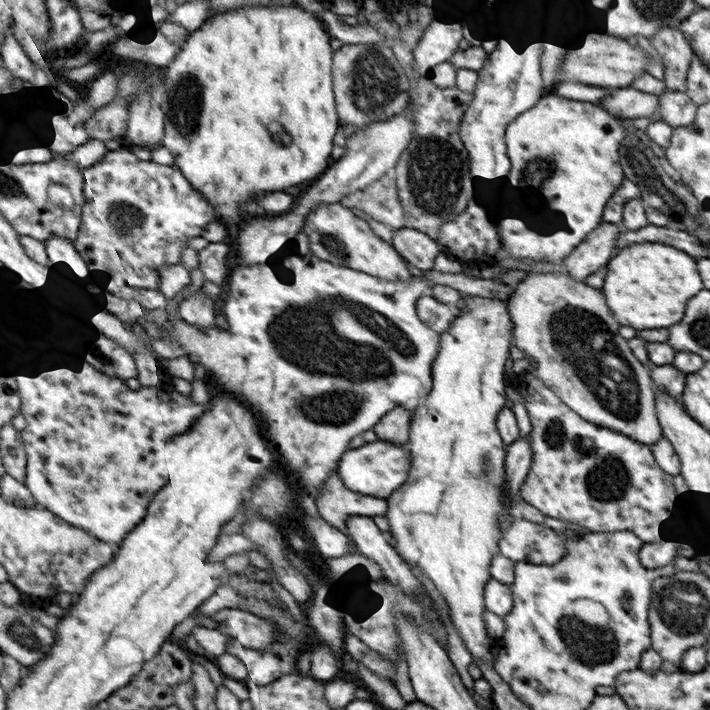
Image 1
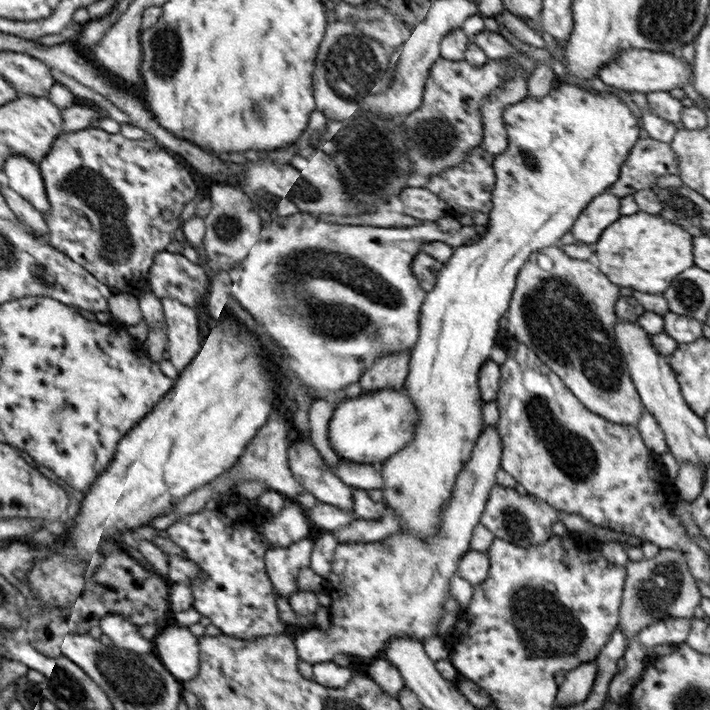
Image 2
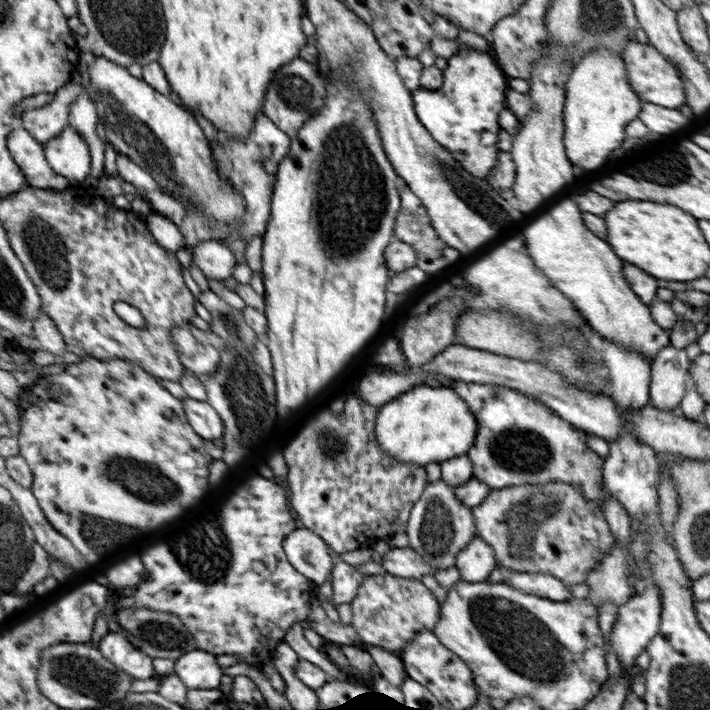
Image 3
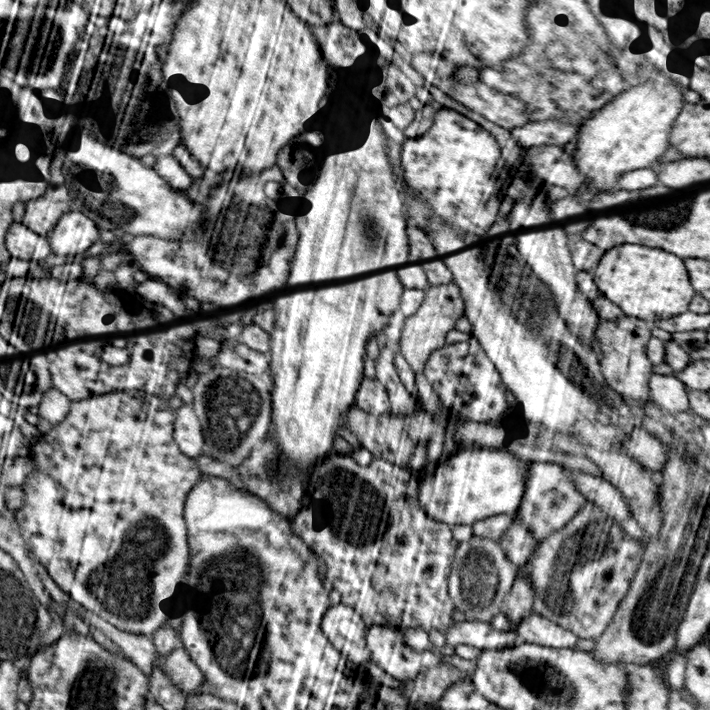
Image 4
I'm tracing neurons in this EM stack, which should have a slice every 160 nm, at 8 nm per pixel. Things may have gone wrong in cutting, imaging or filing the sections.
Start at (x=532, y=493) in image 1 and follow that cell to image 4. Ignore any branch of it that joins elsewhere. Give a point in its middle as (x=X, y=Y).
(x=550, y=502)

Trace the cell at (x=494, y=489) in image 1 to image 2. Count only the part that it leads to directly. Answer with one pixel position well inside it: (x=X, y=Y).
(x=567, y=147)

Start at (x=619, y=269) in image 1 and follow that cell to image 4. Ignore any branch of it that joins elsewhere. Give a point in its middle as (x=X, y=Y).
(x=649, y=284)

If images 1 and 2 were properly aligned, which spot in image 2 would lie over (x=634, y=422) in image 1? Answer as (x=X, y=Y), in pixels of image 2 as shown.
(x=619, y=398)

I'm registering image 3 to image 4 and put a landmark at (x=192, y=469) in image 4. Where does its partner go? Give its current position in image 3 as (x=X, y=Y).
(x=212, y=457)

